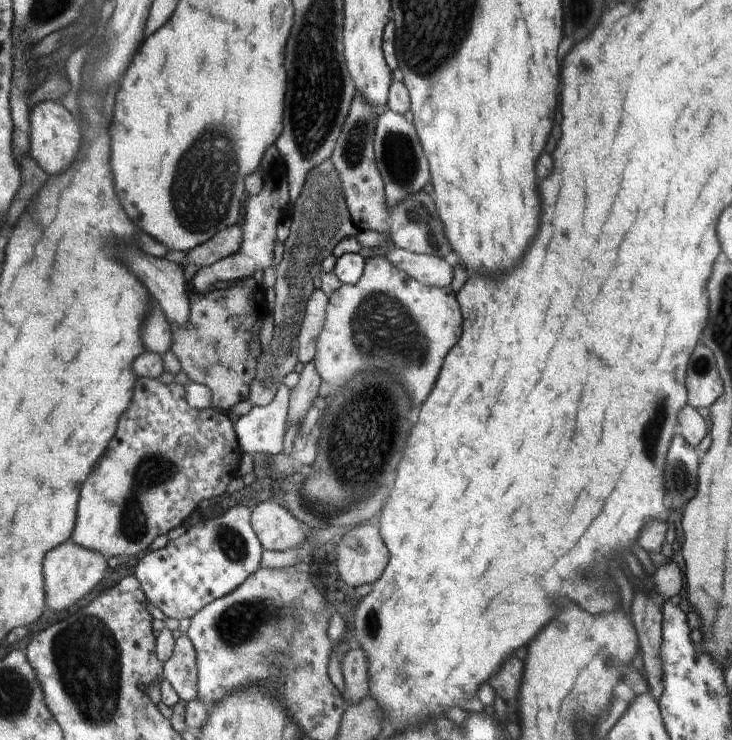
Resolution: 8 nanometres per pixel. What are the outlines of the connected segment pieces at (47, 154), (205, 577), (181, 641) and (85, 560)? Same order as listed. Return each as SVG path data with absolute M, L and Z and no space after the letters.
M40 101L30 111L30 156L50 175L64 172L76 160L83 142L82 128L62 102Z
M237 505L220 517L194 524L178 538L170 539L163 548L149 551L139 560L134 576L140 581L147 601L168 618L192 618L208 603L236 590L246 578L260 569L263 551L251 525L251 509Z
M185 634L175 640L172 656L163 662L163 678L170 682L179 700L190 702L197 698L197 656Z
M68 540L50 550L44 558L44 578L46 578L46 604L50 610L60 612L72 606L80 598L84 598L102 579L110 572L108 557L95 550L78 546L74 541Z

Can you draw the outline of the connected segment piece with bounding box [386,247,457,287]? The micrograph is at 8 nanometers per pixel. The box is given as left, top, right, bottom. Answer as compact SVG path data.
M395 247L387 253L386 258L396 268L429 287L451 287L457 276L455 268L452 268L442 257L413 253Z

